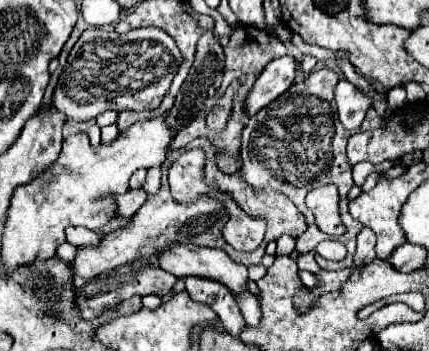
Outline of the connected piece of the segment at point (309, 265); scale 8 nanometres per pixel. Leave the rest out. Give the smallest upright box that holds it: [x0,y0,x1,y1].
[297,248,321,274]

